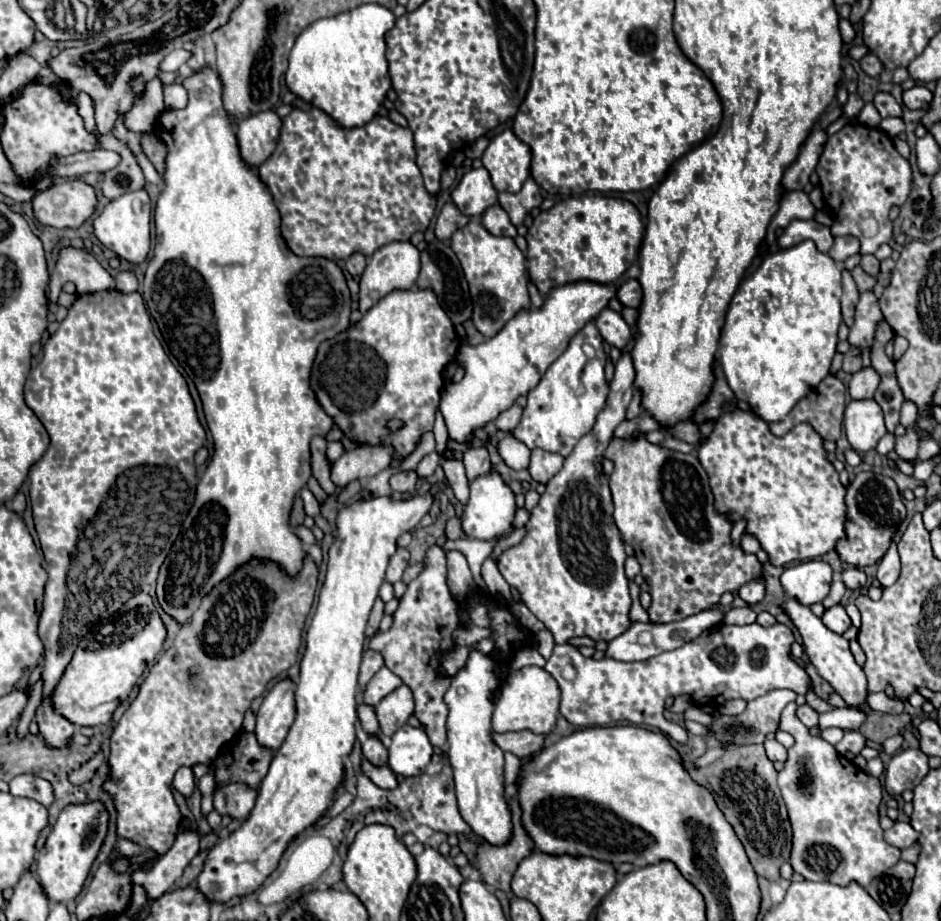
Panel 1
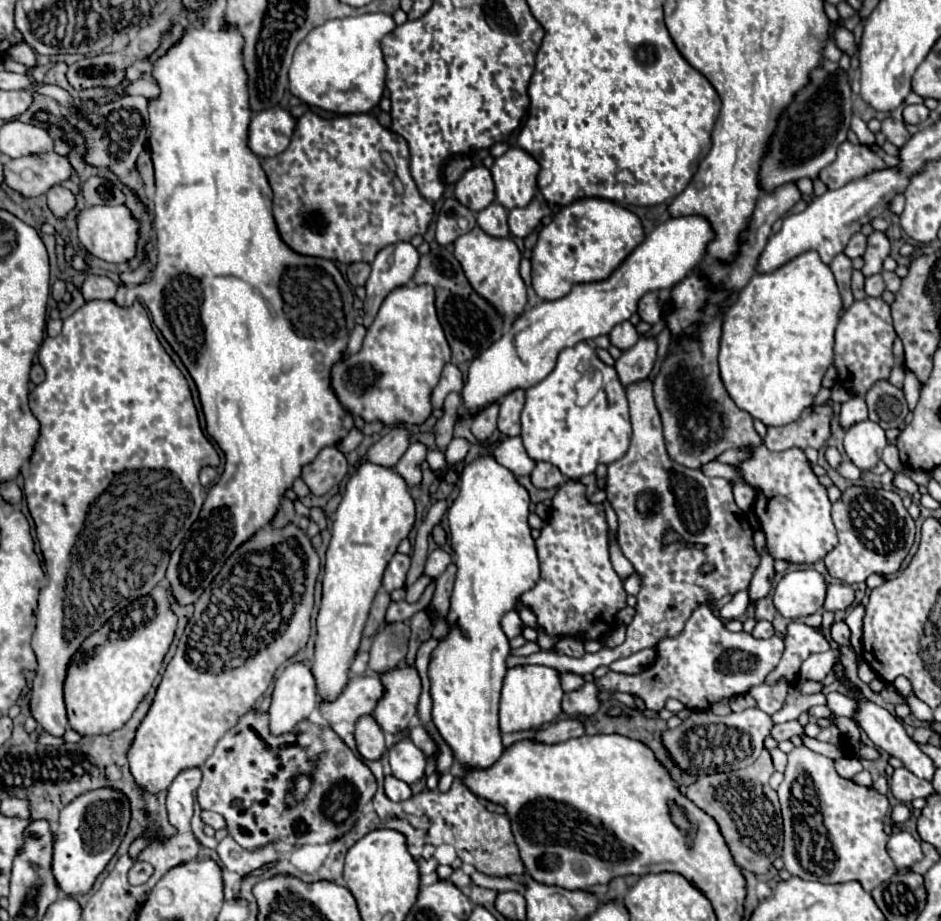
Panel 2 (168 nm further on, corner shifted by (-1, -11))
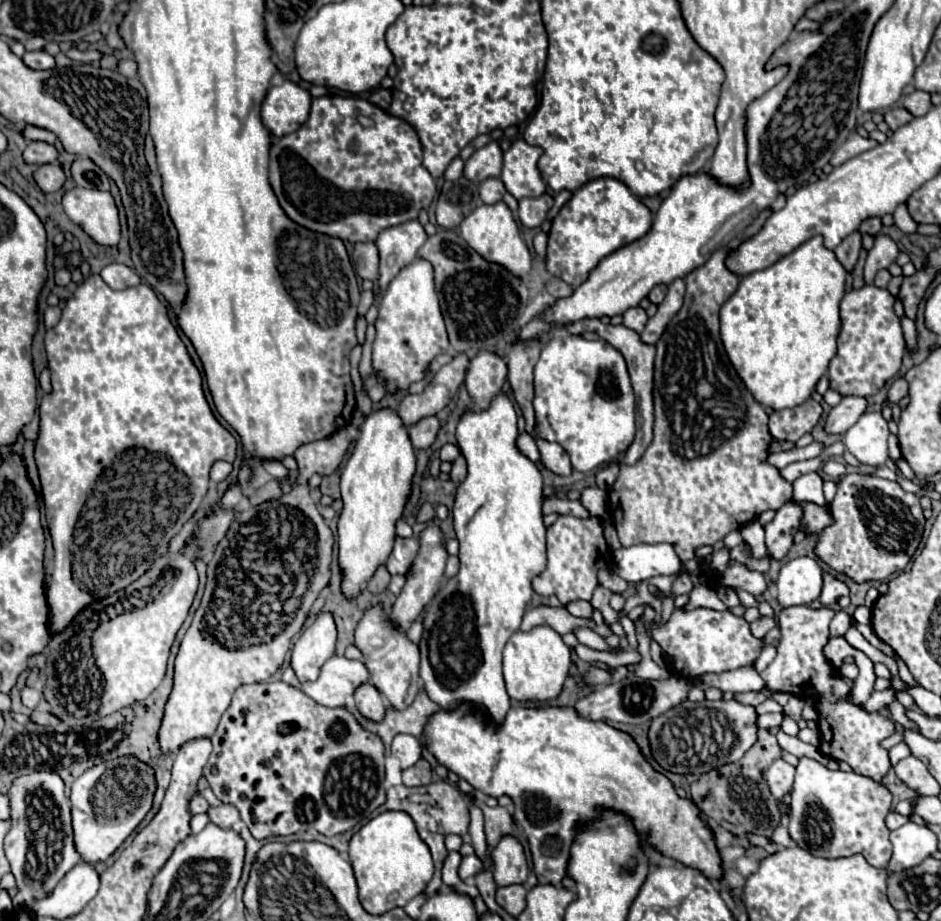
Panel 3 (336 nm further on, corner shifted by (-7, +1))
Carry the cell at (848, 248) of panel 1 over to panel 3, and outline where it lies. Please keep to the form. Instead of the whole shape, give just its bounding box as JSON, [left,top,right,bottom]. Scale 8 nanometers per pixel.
[859,218,883,236]

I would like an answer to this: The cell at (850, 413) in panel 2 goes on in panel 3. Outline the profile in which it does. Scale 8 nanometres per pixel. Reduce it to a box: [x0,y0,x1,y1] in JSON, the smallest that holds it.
[825,396,867,434]

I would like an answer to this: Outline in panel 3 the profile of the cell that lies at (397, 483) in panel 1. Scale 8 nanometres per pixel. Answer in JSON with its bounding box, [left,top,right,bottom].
[409,416,439,450]

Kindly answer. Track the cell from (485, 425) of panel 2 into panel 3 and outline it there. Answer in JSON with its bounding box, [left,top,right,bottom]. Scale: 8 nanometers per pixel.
[465,352,507,408]

